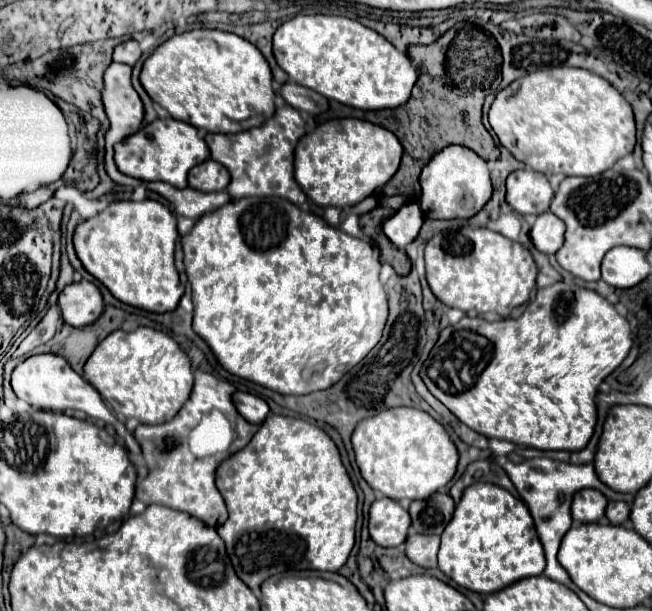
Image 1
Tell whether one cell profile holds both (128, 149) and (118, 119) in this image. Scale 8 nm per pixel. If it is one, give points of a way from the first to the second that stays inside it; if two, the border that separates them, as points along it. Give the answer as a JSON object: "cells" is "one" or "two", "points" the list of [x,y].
{"cells":"two","points":[[142,126],[138,132],[127,136],[121,143],[114,145],[114,161],[121,174],[131,178],[138,178],[146,183]]}

